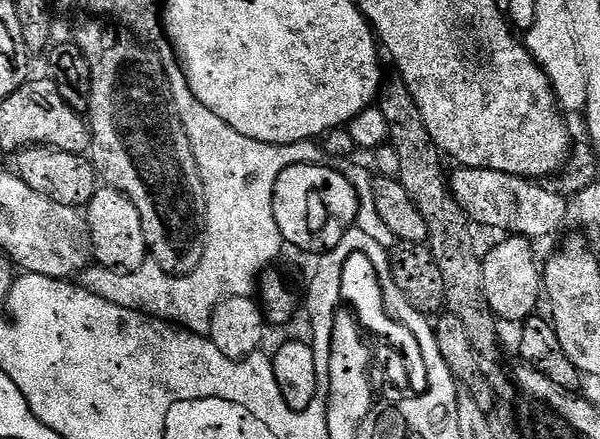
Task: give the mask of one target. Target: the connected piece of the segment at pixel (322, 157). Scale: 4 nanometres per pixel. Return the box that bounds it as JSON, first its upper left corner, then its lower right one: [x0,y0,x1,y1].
[80,59,328,337]

